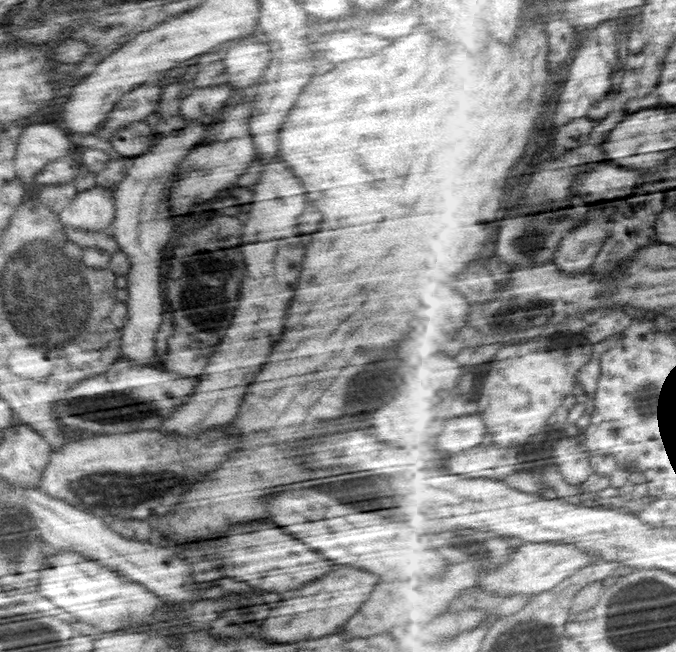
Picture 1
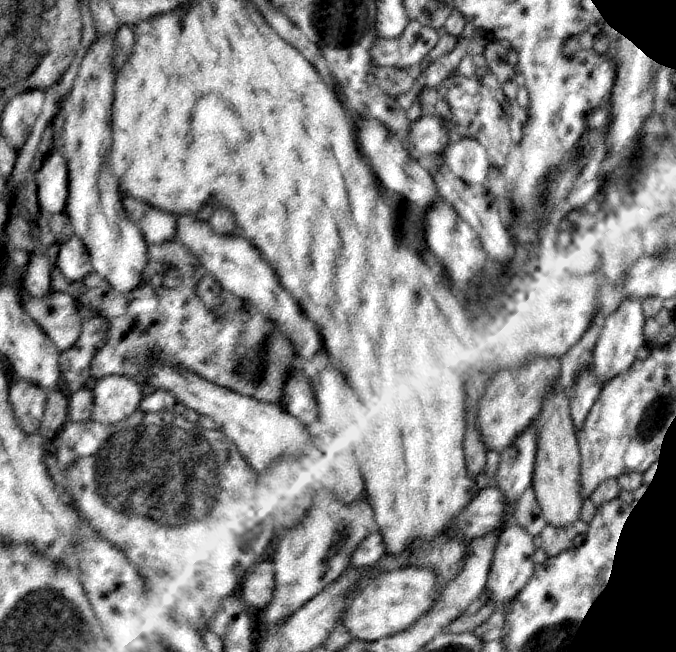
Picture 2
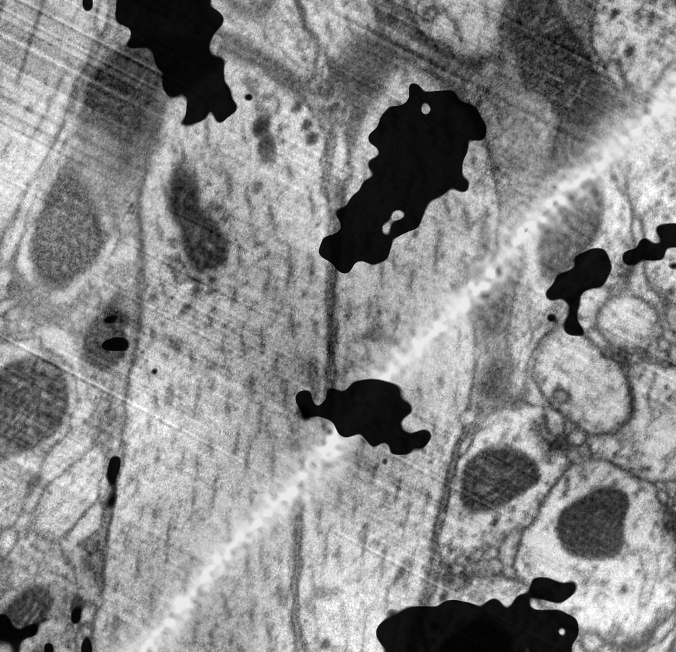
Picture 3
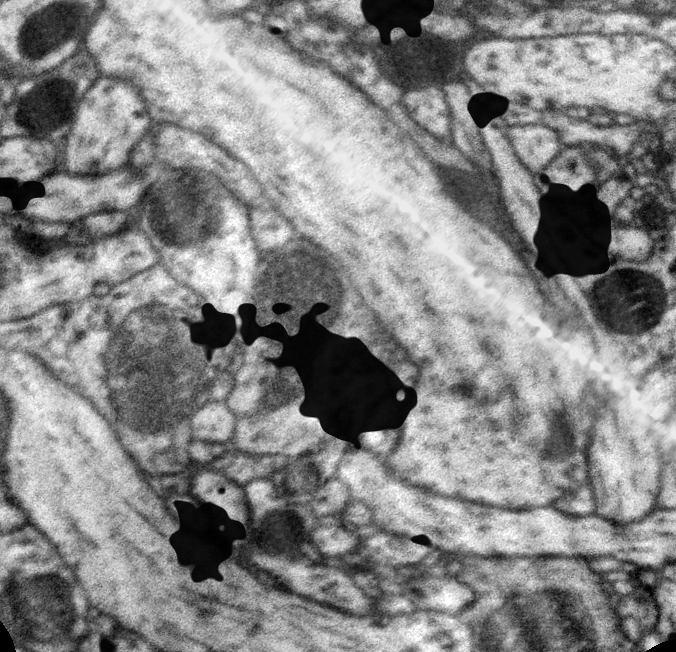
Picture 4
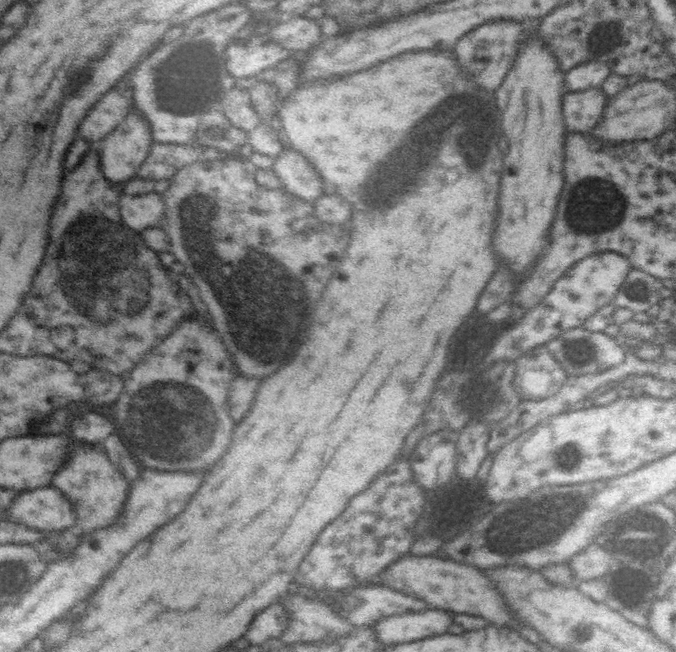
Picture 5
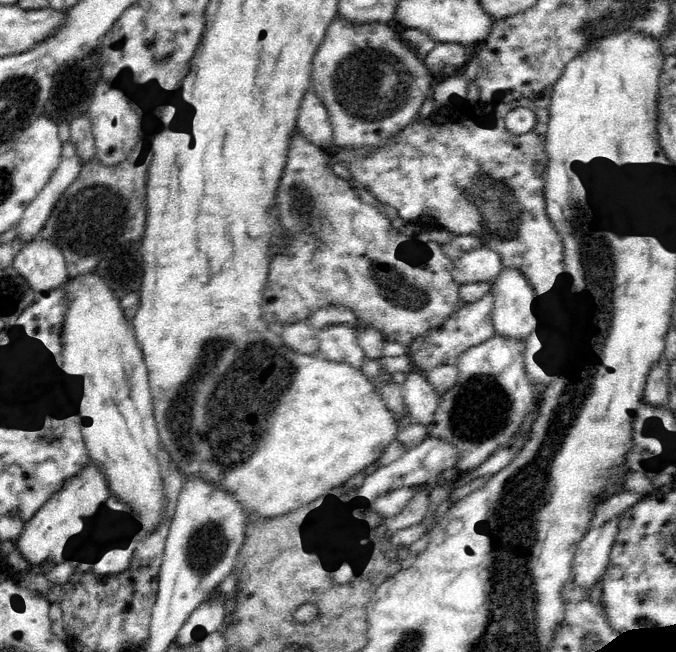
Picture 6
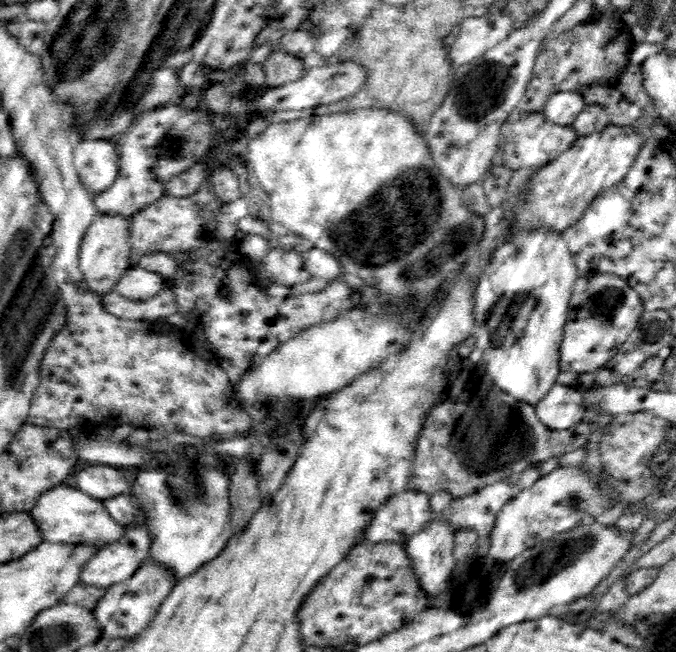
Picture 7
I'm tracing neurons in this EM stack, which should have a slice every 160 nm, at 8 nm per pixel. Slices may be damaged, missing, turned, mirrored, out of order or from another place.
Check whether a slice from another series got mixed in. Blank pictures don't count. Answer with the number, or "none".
3

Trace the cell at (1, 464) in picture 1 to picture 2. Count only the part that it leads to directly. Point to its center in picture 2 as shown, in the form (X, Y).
(259, 590)

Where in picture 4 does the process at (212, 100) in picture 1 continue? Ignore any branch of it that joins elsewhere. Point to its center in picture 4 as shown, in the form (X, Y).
(330, 498)

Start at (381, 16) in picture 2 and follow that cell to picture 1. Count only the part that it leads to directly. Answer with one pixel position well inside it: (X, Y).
(577, 251)

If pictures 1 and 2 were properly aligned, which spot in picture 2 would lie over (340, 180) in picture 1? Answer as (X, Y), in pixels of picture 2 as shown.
(209, 163)

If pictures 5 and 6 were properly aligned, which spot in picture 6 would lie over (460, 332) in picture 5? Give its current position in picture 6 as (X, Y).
(132, 272)

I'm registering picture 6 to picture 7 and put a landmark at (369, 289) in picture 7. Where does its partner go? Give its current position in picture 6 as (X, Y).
(253, 325)

